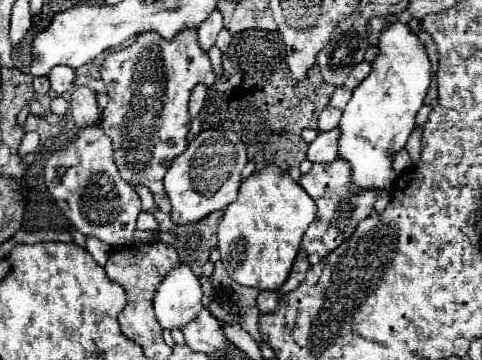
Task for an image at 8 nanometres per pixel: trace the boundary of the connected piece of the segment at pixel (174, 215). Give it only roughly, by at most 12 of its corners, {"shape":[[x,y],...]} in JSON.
{"shape":[[201,131],[165,175],[175,225],[237,199],[233,131]]}

